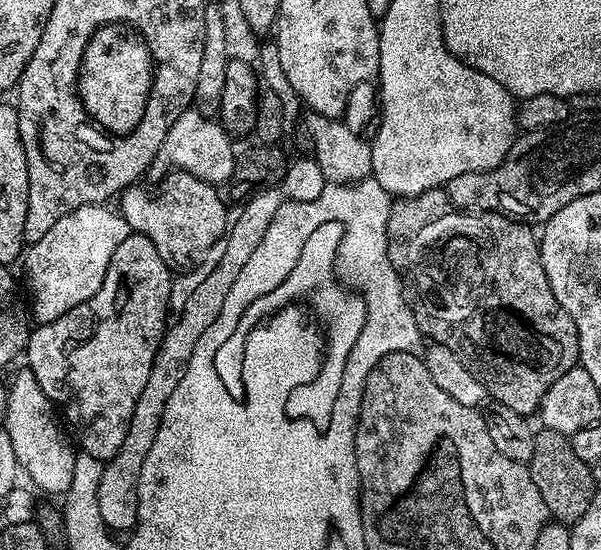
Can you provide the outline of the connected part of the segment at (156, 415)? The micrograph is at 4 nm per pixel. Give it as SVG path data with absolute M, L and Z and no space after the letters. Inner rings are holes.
M200 300L200 304L192 304L192 308L182 308L179 315L176 321L173 319L164 329L160 349L156 352L154 366L150 370L150 378L146 378L146 386L138 396L138 406L134 406L134 414L128 423L126 442L122 444L118 454L114 454L114 458L104 464L102 470L101 482L98 484L98 506L109 526L125 524L125 529L128 530L137 527L142 462L146 454L150 454L150 446L154 446L154 437L158 434L166 402L170 394L174 394L182 374L186 374L186 366L190 366L190 354L194 354L198 338L202 338L202 334L206 334L206 330L214 326L212 304L208 304L208 300Z

